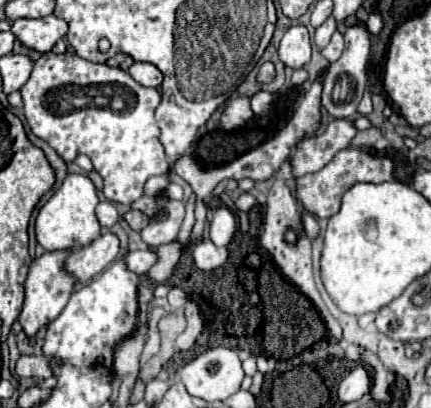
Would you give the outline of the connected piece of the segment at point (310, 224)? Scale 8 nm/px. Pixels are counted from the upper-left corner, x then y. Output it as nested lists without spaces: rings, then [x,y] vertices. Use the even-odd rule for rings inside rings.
[[[304,213],[304,215],[302,215],[302,223],[304,223],[304,231],[306,231],[306,237],[308,237],[308,239],[316,239],[316,237],[322,233],[318,221],[316,221],[310,213]]]

